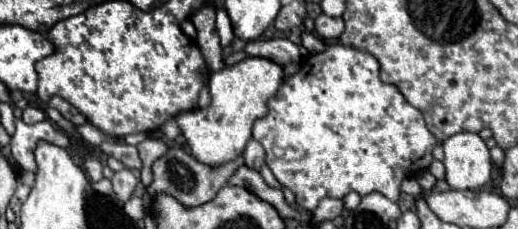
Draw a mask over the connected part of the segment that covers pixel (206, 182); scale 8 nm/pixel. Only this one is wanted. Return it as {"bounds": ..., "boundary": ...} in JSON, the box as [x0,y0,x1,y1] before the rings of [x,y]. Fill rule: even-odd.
{"bounds":[149,148,243,206],"boundary":[[[169,148],[167,154],[163,154],[159,160],[153,162],[153,182],[149,186],[149,194],[155,196],[157,192],[167,192],[175,196],[185,206],[199,206],[215,198],[219,188],[223,188],[229,180],[229,176],[243,164],[243,156],[237,156],[231,162],[225,162],[221,166],[205,166],[203,162],[197,162],[193,156],[189,156],[181,148]]]}

